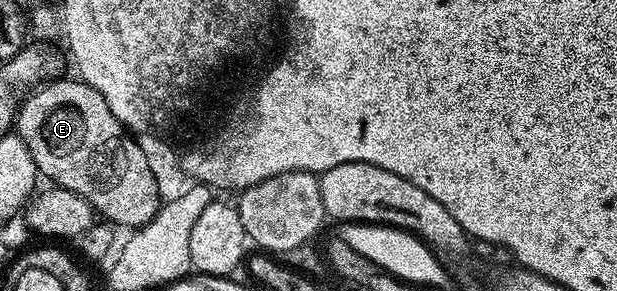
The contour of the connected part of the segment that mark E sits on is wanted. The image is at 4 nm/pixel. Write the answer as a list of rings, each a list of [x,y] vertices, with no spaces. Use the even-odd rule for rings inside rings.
[[[65,78],[52,80],[36,88],[22,100],[16,110],[16,133],[29,147],[34,165],[39,169],[42,178],[48,178],[51,180],[48,182],[58,188],[81,195],[104,220],[116,226],[129,227],[128,229],[141,228],[156,216],[161,206],[157,183],[145,153],[138,140],[113,115],[99,91],[89,87],[81,79]]]

